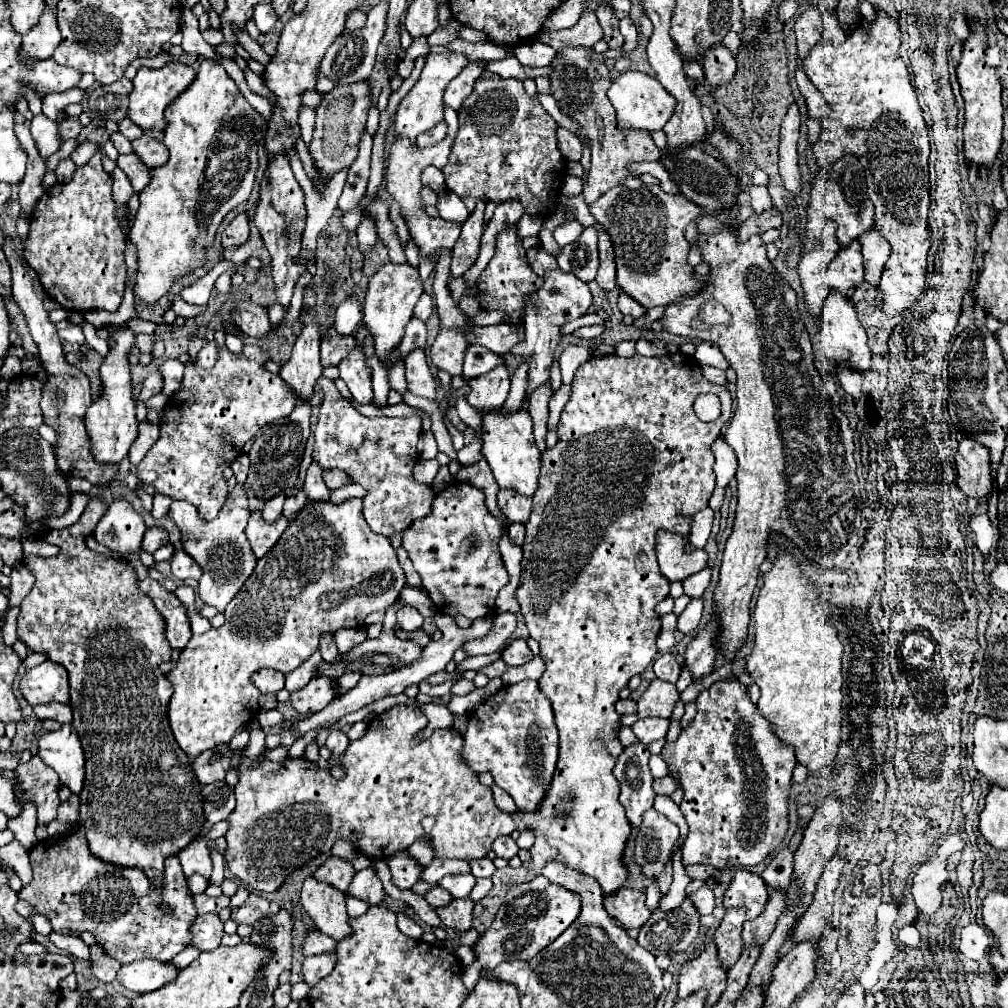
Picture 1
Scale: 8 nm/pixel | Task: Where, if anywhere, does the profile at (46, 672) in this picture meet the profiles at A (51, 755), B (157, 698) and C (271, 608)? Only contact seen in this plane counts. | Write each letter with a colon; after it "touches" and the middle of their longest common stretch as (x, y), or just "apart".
A: apart
B: touches (67, 675)
C: apart

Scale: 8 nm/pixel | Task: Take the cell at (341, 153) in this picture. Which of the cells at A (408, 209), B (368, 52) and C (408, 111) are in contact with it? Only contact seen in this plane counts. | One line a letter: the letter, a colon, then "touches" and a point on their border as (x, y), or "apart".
A: apart
B: touches (352, 82)
C: apart

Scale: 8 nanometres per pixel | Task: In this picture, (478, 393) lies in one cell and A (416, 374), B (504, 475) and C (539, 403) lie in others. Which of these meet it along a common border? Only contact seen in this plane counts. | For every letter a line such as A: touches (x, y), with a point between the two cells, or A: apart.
A: apart
B: touches (491, 409)
C: apart

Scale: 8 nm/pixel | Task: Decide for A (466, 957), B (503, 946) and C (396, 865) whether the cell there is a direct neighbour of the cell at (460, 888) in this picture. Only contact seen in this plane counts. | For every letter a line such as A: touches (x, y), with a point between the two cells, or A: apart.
A: apart
B: apart
C: apart

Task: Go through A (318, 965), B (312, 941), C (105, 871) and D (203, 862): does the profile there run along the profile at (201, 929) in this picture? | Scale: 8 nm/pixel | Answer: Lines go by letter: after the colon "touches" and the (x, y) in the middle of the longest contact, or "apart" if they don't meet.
A: apart
B: apart
C: touches (190, 930)
D: apart

